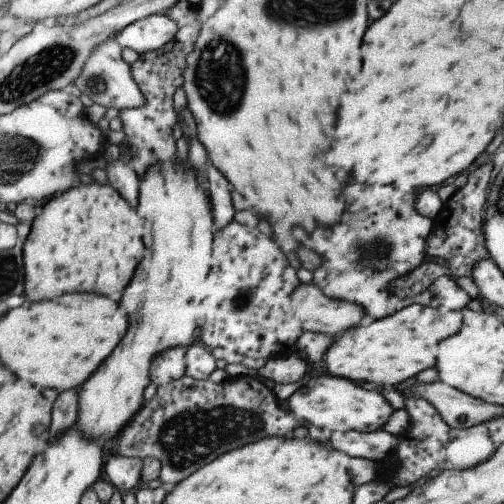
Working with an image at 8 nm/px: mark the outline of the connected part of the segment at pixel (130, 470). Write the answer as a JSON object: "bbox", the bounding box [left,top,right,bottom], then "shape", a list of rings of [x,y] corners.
{"bbox":[104,454,142,494],"shape":[[[109,454],[104,464],[104,474],[122,494],[132,491],[141,482],[142,459]]]}

